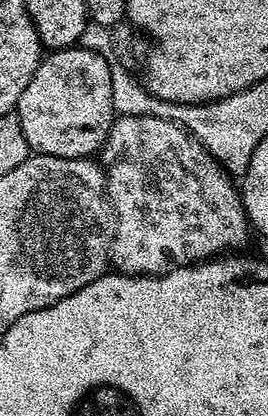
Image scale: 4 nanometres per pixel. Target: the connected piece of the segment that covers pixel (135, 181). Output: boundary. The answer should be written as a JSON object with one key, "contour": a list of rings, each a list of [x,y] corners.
{"contour":[[[118,116],[99,150],[99,161],[105,170],[107,200],[115,214],[109,265],[116,272],[130,277],[160,275],[174,267],[244,250],[241,248],[249,241],[251,226],[238,186],[184,125],[162,117]]]}

